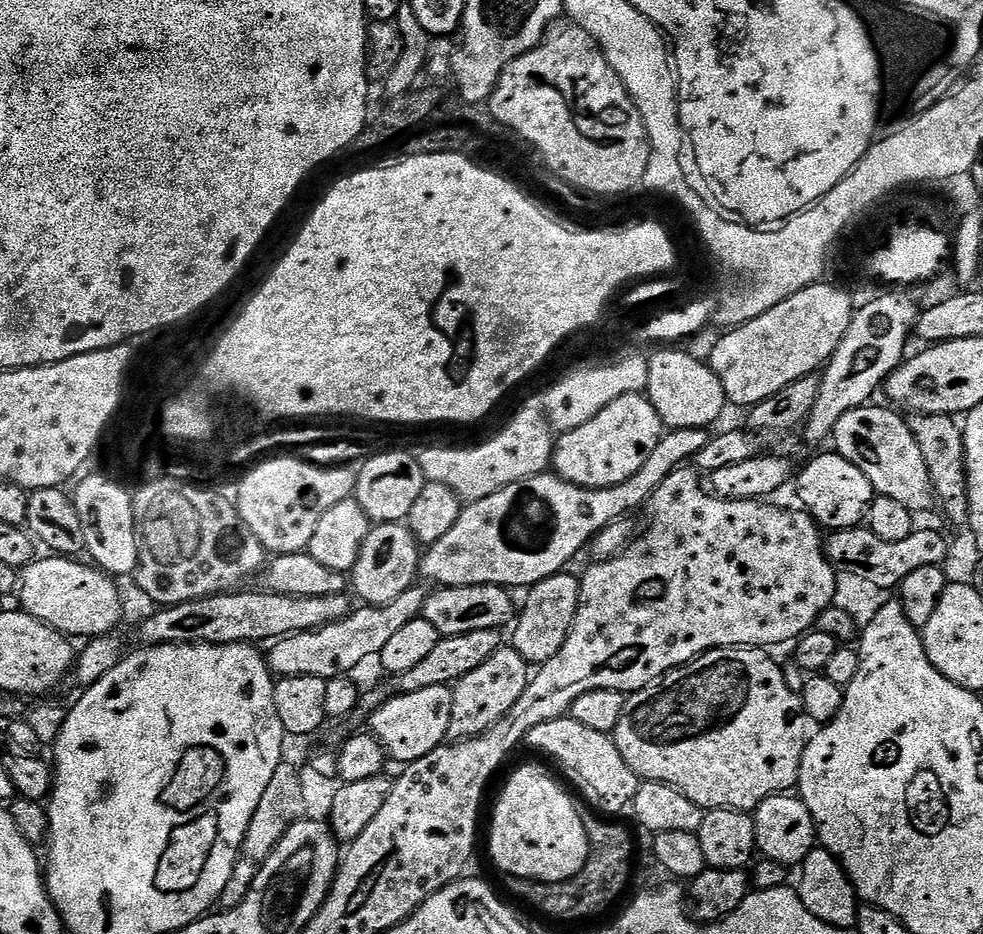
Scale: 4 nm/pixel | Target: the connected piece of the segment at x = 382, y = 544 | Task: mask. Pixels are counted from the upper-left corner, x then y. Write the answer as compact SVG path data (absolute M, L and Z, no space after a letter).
M407 523L376 524L369 527L362 542L362 550L350 573L351 591L356 591L364 599L361 601L368 606L394 602L398 594L406 594L406 590L417 583L421 557L422 545L409 530Z

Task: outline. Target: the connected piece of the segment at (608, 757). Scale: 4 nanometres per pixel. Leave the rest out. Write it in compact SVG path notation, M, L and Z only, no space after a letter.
M565 718L534 726L526 744L536 752L553 756L585 788L584 796L597 813L620 812L635 801L636 791L640 789L642 781L634 774L634 770L630 770L630 766L626 766L615 739L609 733L590 730L590 726L582 726L582 722Z

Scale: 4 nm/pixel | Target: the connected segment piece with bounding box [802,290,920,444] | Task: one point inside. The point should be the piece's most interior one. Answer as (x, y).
(873, 346)

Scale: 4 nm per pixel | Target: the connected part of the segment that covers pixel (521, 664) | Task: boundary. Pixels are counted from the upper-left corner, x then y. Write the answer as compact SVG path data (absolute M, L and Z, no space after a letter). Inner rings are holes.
M501 646L478 670L470 670L466 678L457 680L452 688L453 714L450 717L448 736L453 741L480 736L508 713L510 706L522 698L530 679L530 665L511 646ZM529 671L529 672L528 672Z

